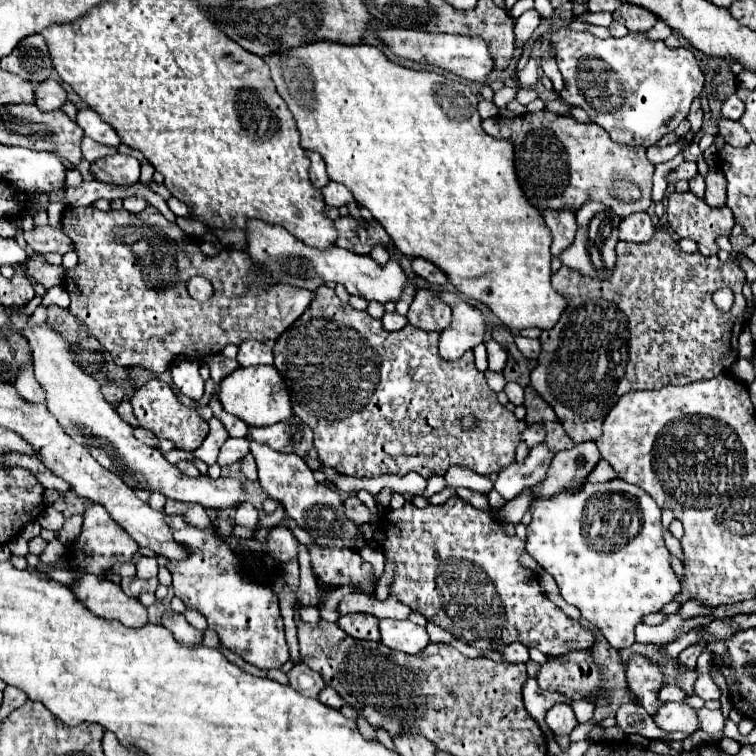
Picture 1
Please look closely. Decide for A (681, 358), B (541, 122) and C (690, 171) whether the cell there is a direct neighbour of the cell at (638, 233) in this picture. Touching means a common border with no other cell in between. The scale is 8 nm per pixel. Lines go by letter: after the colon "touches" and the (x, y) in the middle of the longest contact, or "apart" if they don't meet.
A: touches (638, 242)
B: touches (633, 212)
C: apart

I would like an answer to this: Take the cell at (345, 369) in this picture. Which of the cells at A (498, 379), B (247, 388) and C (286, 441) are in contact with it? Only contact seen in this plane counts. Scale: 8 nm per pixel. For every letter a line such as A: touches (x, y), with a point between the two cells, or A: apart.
A: touches (488, 384)
B: touches (286, 387)
C: touches (307, 426)

